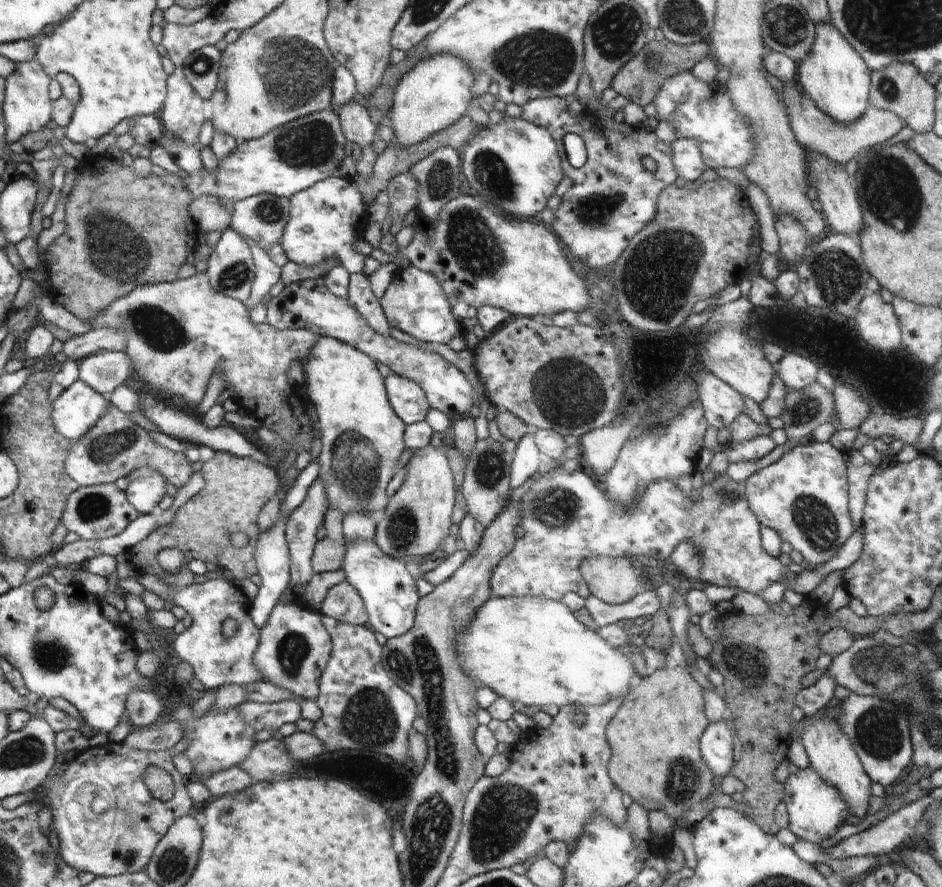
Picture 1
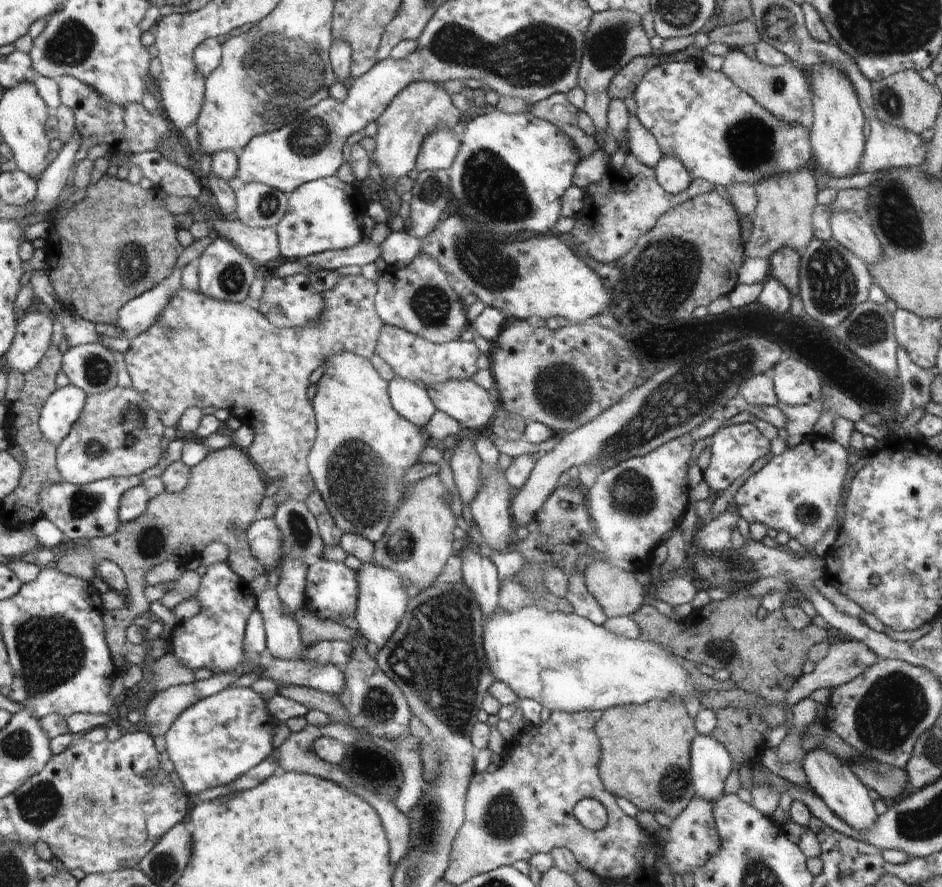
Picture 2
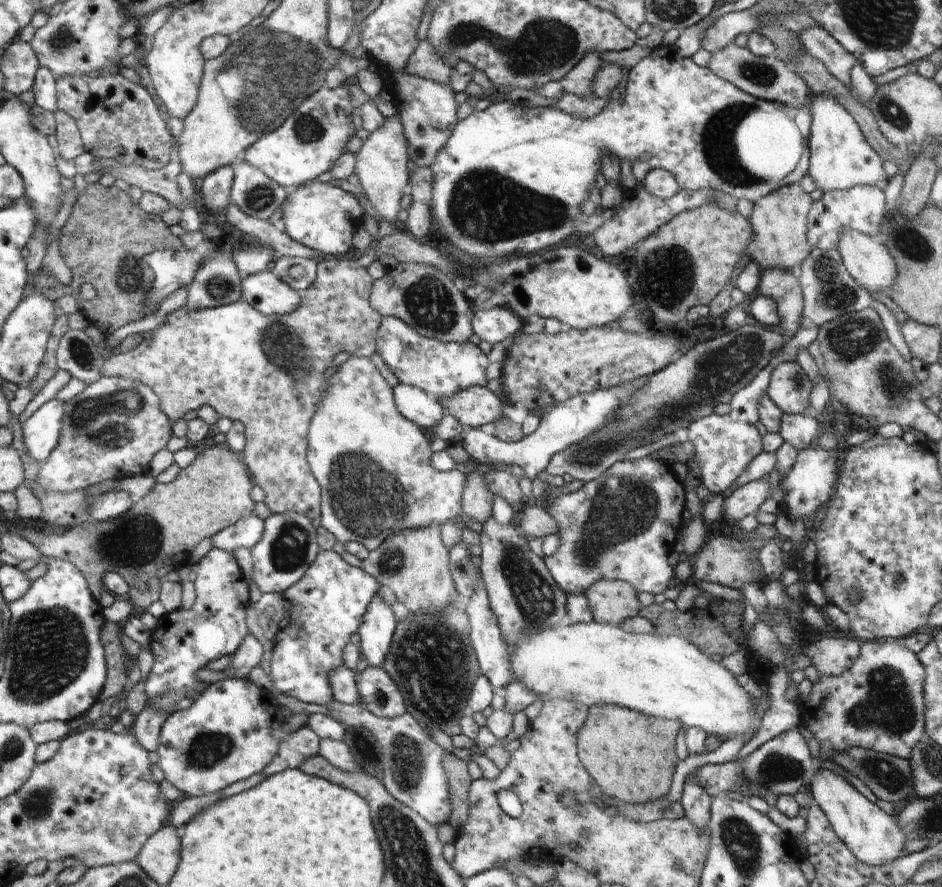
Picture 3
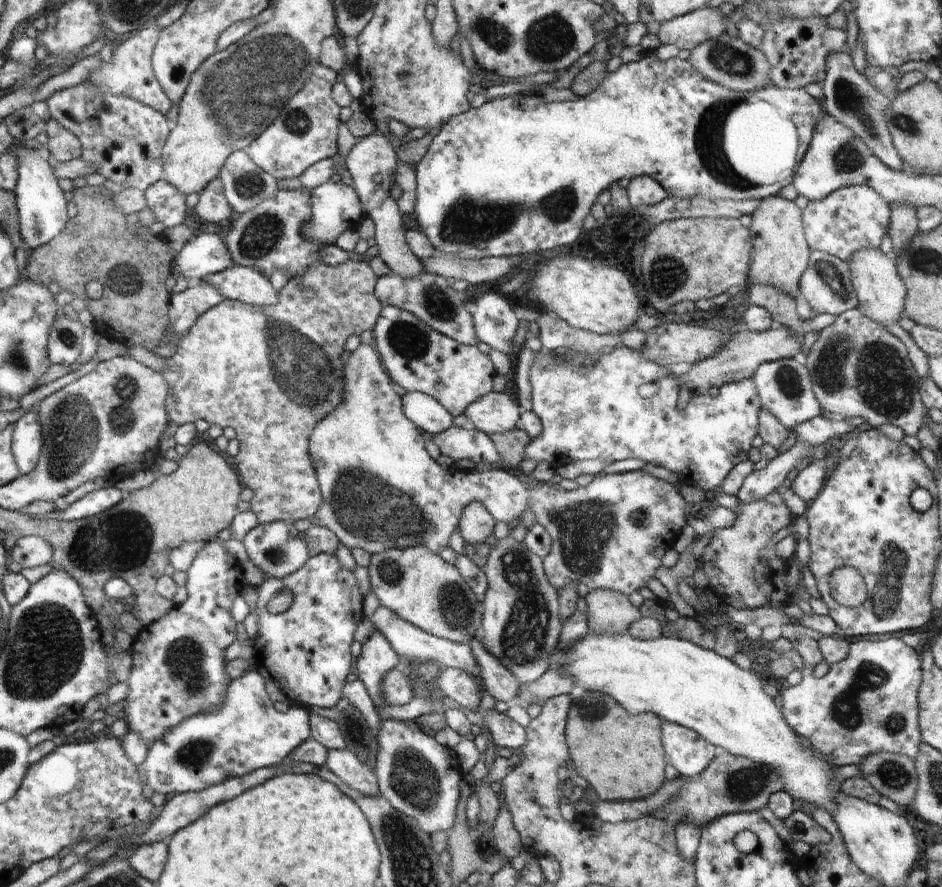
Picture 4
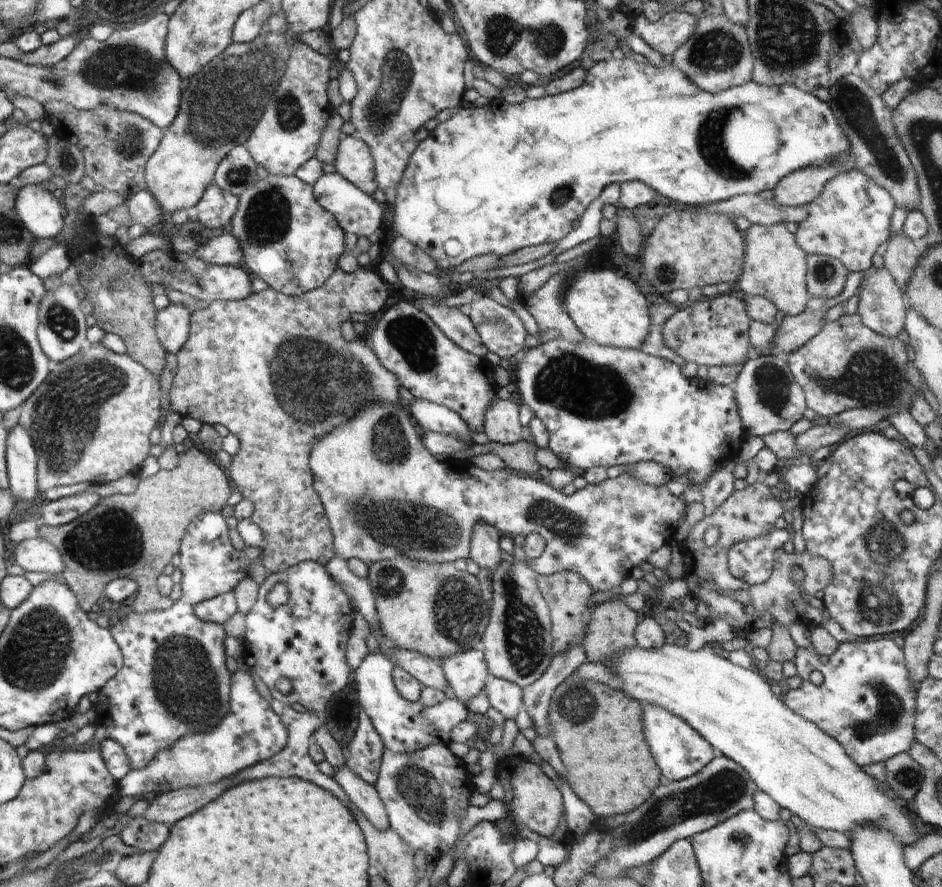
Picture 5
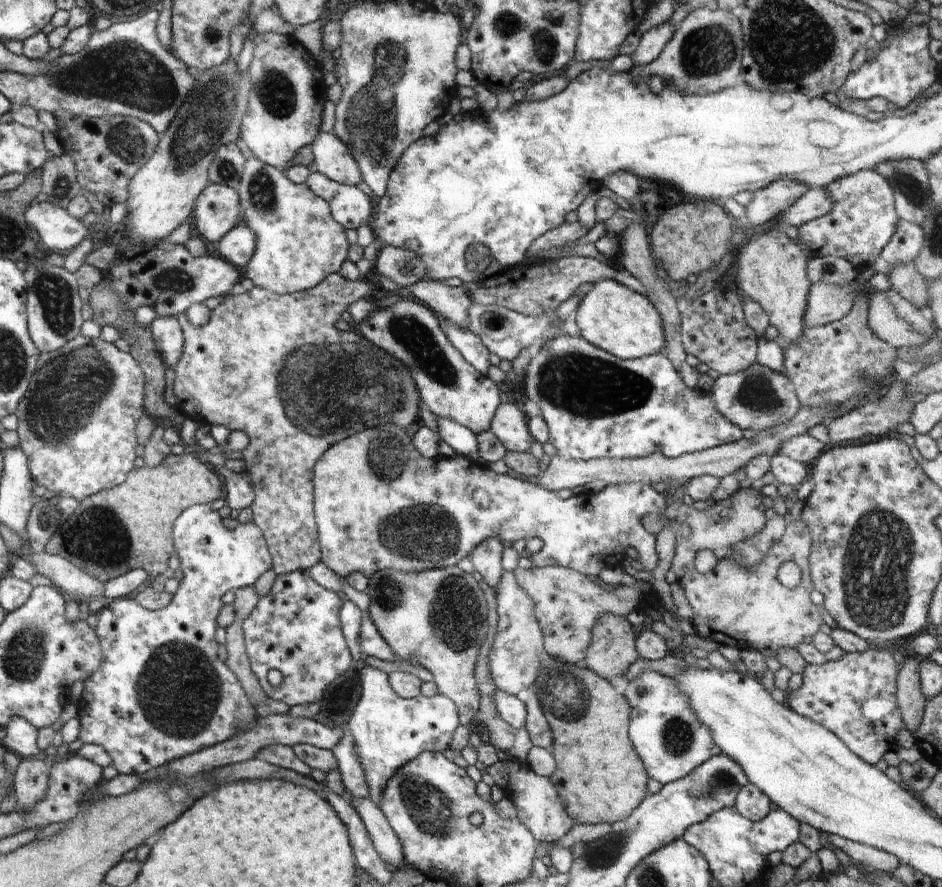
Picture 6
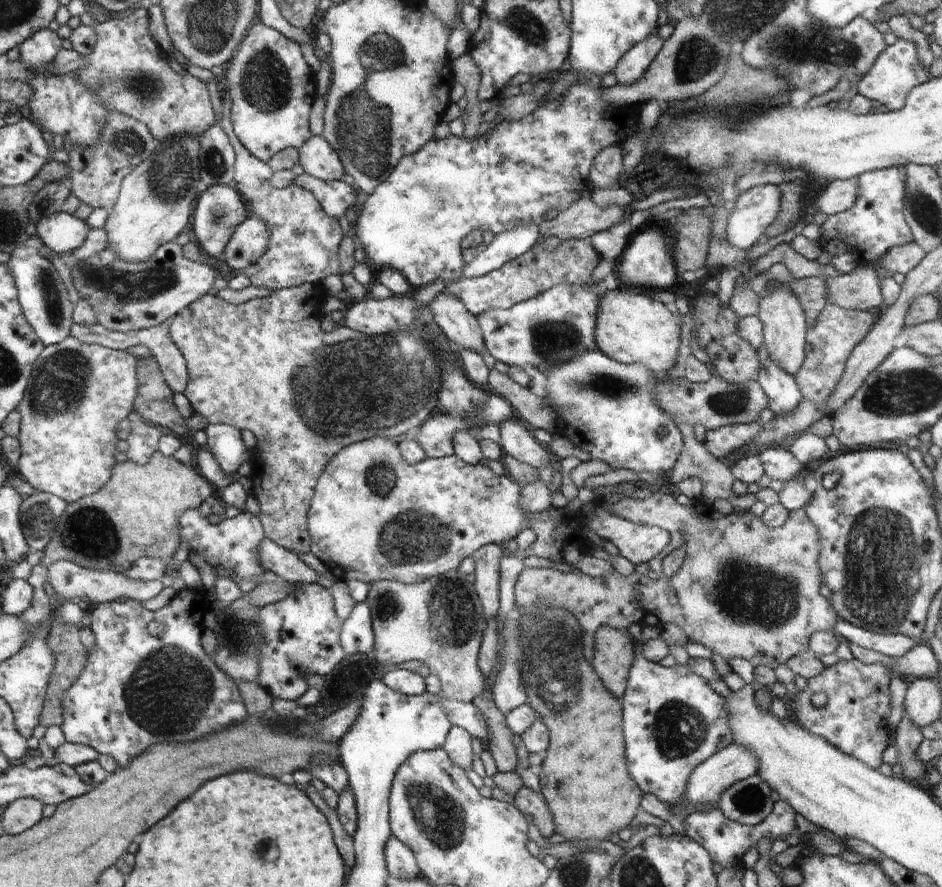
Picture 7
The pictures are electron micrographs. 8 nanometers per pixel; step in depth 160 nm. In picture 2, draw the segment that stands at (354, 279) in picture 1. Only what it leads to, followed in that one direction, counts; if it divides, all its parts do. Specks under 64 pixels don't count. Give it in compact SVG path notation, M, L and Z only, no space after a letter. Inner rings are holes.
M383 323L379 332L375 354L392 366L396 375L415 383L441 383L448 379L470 379L476 372L478 348L473 341L456 340L455 343L434 344L407 330Z

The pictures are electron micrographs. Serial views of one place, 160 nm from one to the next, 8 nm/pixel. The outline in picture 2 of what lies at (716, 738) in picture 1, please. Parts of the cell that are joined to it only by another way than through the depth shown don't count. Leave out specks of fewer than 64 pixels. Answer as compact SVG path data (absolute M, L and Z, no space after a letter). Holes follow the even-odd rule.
M696 734L691 742L691 775L696 797L718 800L735 762L712 735Z

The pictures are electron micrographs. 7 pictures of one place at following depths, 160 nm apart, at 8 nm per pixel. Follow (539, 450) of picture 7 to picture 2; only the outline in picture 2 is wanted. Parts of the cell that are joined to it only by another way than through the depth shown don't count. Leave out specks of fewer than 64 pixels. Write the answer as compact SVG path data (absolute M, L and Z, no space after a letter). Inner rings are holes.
M448 379L441 383L423 384L427 388L427 395L438 411L445 412L448 416L457 420L462 428L468 430L487 430L496 411L494 404L490 401L489 394L471 379Z

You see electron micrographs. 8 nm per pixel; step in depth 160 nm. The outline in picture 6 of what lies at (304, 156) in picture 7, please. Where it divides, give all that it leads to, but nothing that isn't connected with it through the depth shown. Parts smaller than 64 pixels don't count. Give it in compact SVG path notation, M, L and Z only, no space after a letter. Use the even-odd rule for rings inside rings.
M320 132L311 144L314 164L319 173L325 174L330 180L356 186L364 181L360 164L352 156L348 144L332 133Z

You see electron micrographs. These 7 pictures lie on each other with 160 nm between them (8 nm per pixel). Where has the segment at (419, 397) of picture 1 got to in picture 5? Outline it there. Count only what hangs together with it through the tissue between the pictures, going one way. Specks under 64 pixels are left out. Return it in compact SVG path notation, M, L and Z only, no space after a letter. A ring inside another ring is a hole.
M414 399L409 403L414 420L426 431L456 435L470 441L468 424L452 409L424 399Z

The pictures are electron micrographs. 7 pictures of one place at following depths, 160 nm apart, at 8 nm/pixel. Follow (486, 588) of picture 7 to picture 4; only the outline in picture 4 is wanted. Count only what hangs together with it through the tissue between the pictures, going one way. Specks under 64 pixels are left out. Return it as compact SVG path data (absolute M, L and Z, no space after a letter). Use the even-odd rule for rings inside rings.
M472 502L463 508L462 522L459 523L460 534L470 544L486 543L486 538L494 530L495 521L483 504Z

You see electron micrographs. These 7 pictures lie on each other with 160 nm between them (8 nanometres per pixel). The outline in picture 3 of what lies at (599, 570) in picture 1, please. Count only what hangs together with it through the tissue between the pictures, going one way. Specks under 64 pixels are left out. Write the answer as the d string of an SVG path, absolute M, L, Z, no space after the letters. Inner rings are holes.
M601 578L584 592L593 612L593 620L599 623L618 625L630 617L638 617L641 609L635 588L625 580Z

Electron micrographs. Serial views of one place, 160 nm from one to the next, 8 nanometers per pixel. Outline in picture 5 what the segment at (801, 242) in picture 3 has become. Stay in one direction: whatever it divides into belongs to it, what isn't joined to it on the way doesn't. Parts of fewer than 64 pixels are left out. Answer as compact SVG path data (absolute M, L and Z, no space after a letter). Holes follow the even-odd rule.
M786 224L770 226L750 225L744 235L745 259L737 283L740 290L750 296L763 296L771 300L786 315L800 314L810 299L807 293L807 254L796 242L796 235Z

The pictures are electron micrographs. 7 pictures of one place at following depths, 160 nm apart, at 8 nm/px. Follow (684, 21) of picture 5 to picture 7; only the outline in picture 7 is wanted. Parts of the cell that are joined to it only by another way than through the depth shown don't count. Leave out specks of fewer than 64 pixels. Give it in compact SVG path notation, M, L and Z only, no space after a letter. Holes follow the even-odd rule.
M654 32L629 48L614 70L618 83L629 85L638 82L654 57L660 52L664 41L657 32Z

